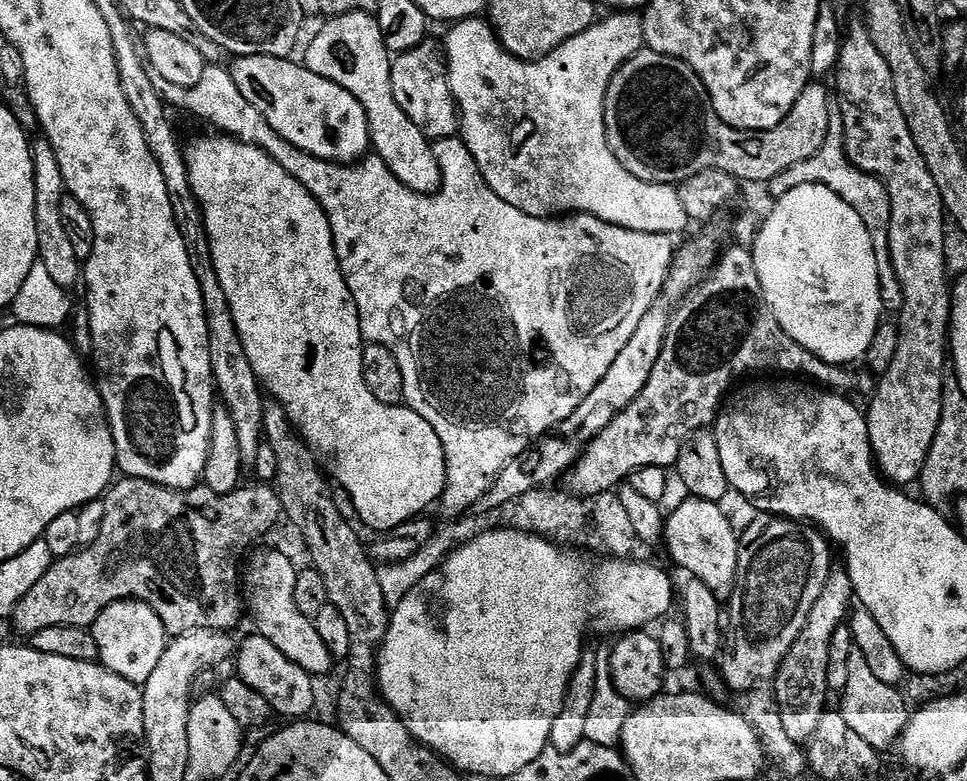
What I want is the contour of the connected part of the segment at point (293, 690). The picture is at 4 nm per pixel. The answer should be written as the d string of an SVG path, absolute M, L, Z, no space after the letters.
M252 634L248 641L241 643L238 648L238 655L235 657L234 665L238 671L239 679L246 682L266 702L270 702L273 713L279 716L292 716L288 718L308 718L316 708L316 688L313 677L302 666L290 662L278 646L274 646L268 639L259 634Z

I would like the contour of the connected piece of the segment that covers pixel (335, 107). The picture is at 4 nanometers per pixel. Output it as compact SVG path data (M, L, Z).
M246 56L233 59L230 71L238 90L242 90L242 98L246 98L246 102L250 102L250 106L254 106L254 110L258 110L258 114L262 114L262 118L266 118L269 126L290 146L327 164L352 166L363 161L370 152L372 131L368 128L368 115L362 102L358 102L348 90L342 90L342 86L314 75L307 66L300 65L299 68L292 62L288 58L276 60L272 56Z

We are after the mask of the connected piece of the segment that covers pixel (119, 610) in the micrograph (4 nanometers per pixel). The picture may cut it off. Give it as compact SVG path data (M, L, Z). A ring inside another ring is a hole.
M141 599L116 601L100 612L100 617L90 628L100 651L99 663L137 686L143 686L154 673L170 641L164 619L158 612L152 616L154 611Z

